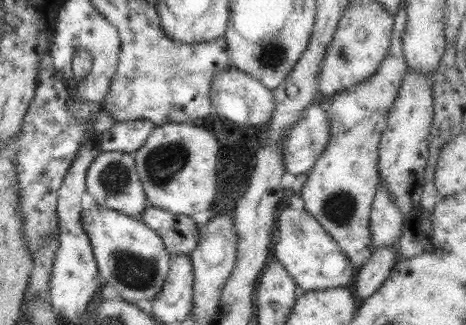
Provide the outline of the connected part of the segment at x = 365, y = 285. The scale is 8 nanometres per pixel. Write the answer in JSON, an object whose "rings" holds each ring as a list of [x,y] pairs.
{"rings":[[[395,246],[378,247],[372,256],[354,274],[354,291],[358,299],[365,300],[382,286],[398,262]]]}

